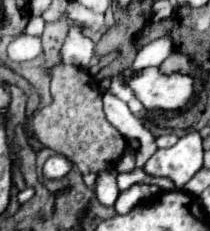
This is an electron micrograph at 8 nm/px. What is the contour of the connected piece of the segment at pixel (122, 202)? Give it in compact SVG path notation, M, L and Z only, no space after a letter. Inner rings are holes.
M136 182L128 190L120 192L114 208L116 208L118 214L128 214L134 206L138 206L140 202L144 202L144 198L150 198L152 194L158 194L158 192L160 192L160 186L156 186L156 184Z

